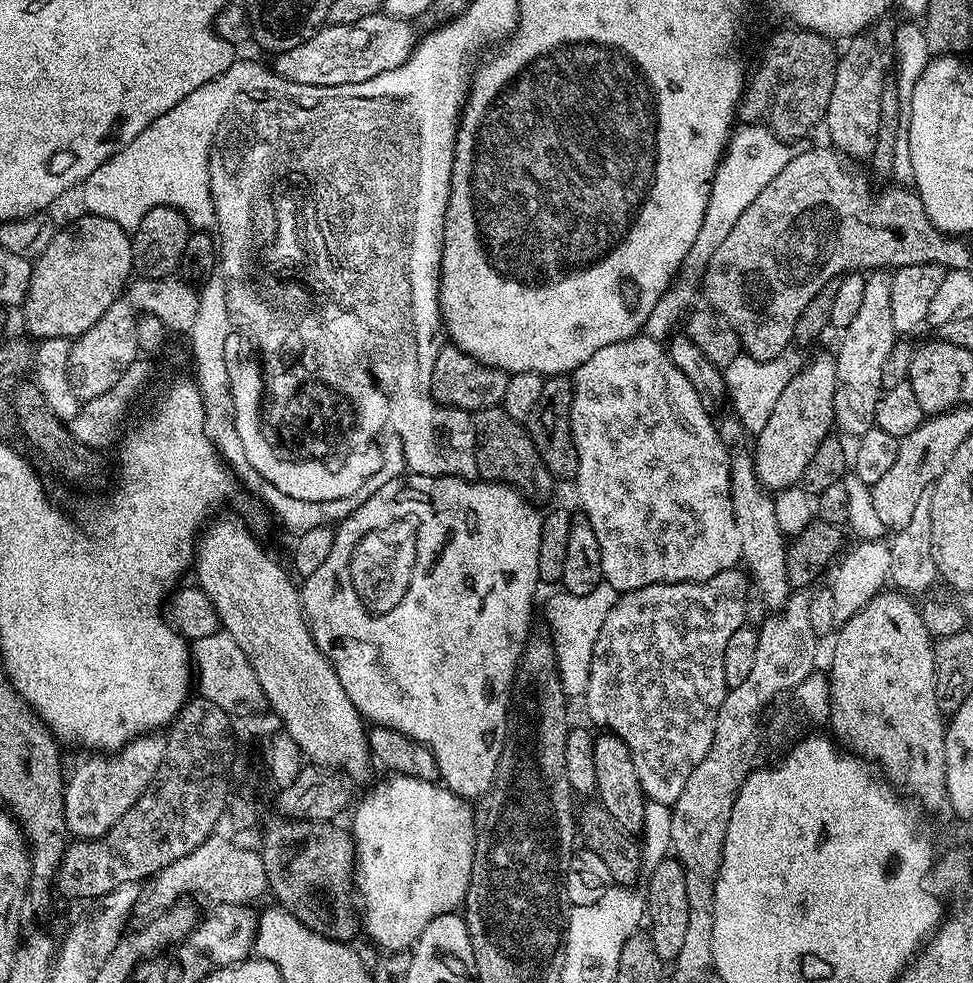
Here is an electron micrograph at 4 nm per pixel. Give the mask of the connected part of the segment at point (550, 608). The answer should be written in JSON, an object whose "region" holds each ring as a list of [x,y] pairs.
{"region":[[[601,583],[590,590],[590,594],[570,594],[557,590],[548,600],[544,608],[544,616],[548,619],[550,639],[556,651],[556,665],[562,682],[565,697],[583,697],[590,680],[591,658],[594,655],[594,642],[598,642],[598,630],[602,630],[602,622],[606,622],[606,614],[616,605],[618,593],[614,586]]]}

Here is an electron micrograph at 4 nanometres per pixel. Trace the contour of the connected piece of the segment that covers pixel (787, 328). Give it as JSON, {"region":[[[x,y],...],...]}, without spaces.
{"region":[[[831,147],[825,148],[808,148],[805,152],[797,151],[790,162],[786,162],[786,166],[782,166],[782,174],[778,174],[778,178],[774,178],[774,182],[770,182],[770,186],[766,186],[762,190],[762,194],[758,194],[758,198],[754,198],[754,202],[750,202],[750,206],[746,206],[746,210],[742,210],[742,214],[738,218],[738,222],[734,222],[734,226],[730,230],[730,234],[726,234],[726,242],[722,242],[722,246],[718,246],[718,250],[714,250],[714,258],[710,258],[708,269],[704,271],[702,281],[702,296],[706,299],[707,307],[713,312],[717,312],[728,325],[734,330],[734,334],[738,334],[741,349],[747,355],[758,358],[759,360],[769,360],[770,358],[778,358],[785,355],[789,351],[788,346],[793,343],[795,323],[798,322],[799,316],[809,305],[810,301],[821,288],[835,276],[844,276],[853,270],[868,270],[873,267],[872,259],[880,252],[880,219],[884,216],[884,208],[880,205],[878,197],[872,193],[872,188],[868,185],[869,177],[863,176],[860,172],[855,172],[851,163],[846,162],[845,157]]]}

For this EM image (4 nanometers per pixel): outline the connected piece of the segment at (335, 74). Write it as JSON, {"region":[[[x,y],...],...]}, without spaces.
{"region":[[[383,14],[367,16],[353,24],[328,24],[316,32],[314,38],[302,42],[302,46],[275,53],[274,71],[290,82],[318,87],[366,82],[379,72],[394,70],[394,66],[408,60],[418,43],[418,32],[412,27],[411,20]]]}

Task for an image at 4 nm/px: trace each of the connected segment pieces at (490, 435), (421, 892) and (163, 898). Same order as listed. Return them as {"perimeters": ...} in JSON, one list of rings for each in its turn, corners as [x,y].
{"perimeters":[[[[502,406],[478,409],[471,417],[470,432],[476,442],[476,471],[479,479],[506,484],[533,502],[541,502],[551,494],[554,478],[550,470],[546,470],[546,462],[538,458],[538,450],[534,450],[527,427],[521,421],[510,418]]],[[[389,775],[388,780],[381,784],[376,784],[372,792],[368,792],[360,800],[360,805],[351,813],[352,824],[350,823],[350,835],[354,845],[355,855],[358,857],[358,871],[354,876],[354,884],[360,887],[360,904],[364,907],[364,928],[368,931],[368,936],[385,953],[403,953],[415,945],[417,938],[434,922],[434,918],[444,916],[448,912],[456,912],[464,903],[464,895],[468,893],[468,884],[472,881],[472,863],[476,853],[476,838],[478,835],[478,824],[472,821],[472,808],[467,799],[463,796],[455,796],[447,786],[431,780],[419,780],[409,776]]],[[[212,835],[209,840],[202,842],[202,846],[198,846],[190,854],[186,854],[186,858],[178,858],[170,866],[166,866],[147,881],[148,888],[146,884],[142,892],[142,904],[143,907],[149,908],[149,913],[162,912],[165,908],[177,903],[181,898],[192,898],[192,895],[209,896],[212,902],[222,904],[251,905],[252,900],[258,899],[263,892],[269,891],[263,855],[257,849],[255,852],[252,848],[239,848],[238,845],[231,844],[226,837],[220,835]]]]}

